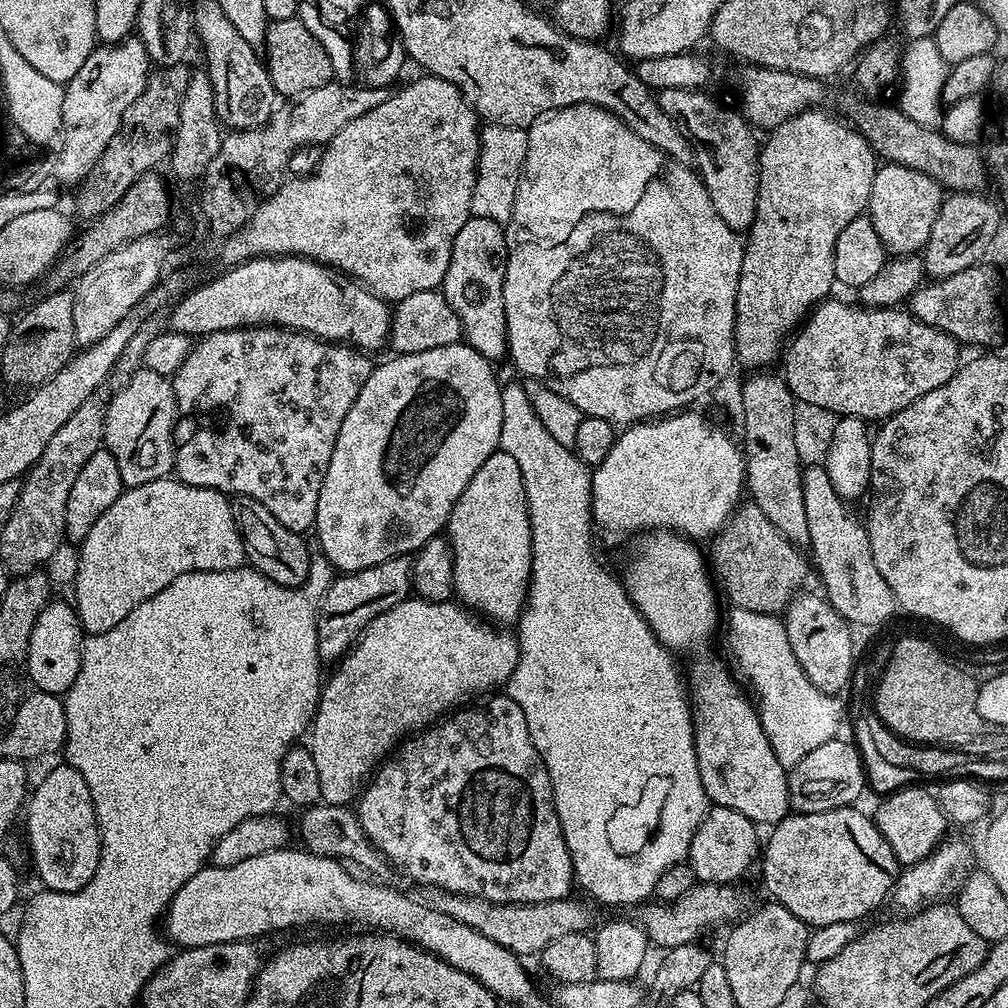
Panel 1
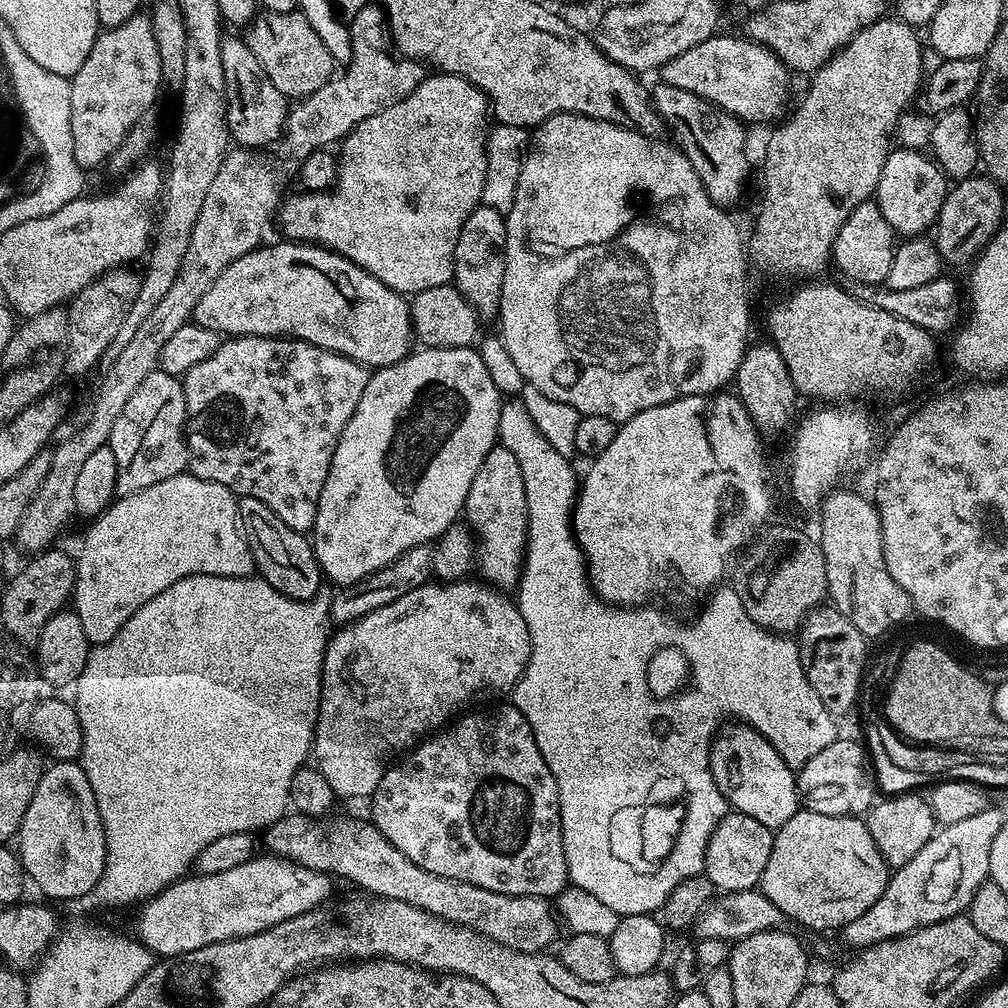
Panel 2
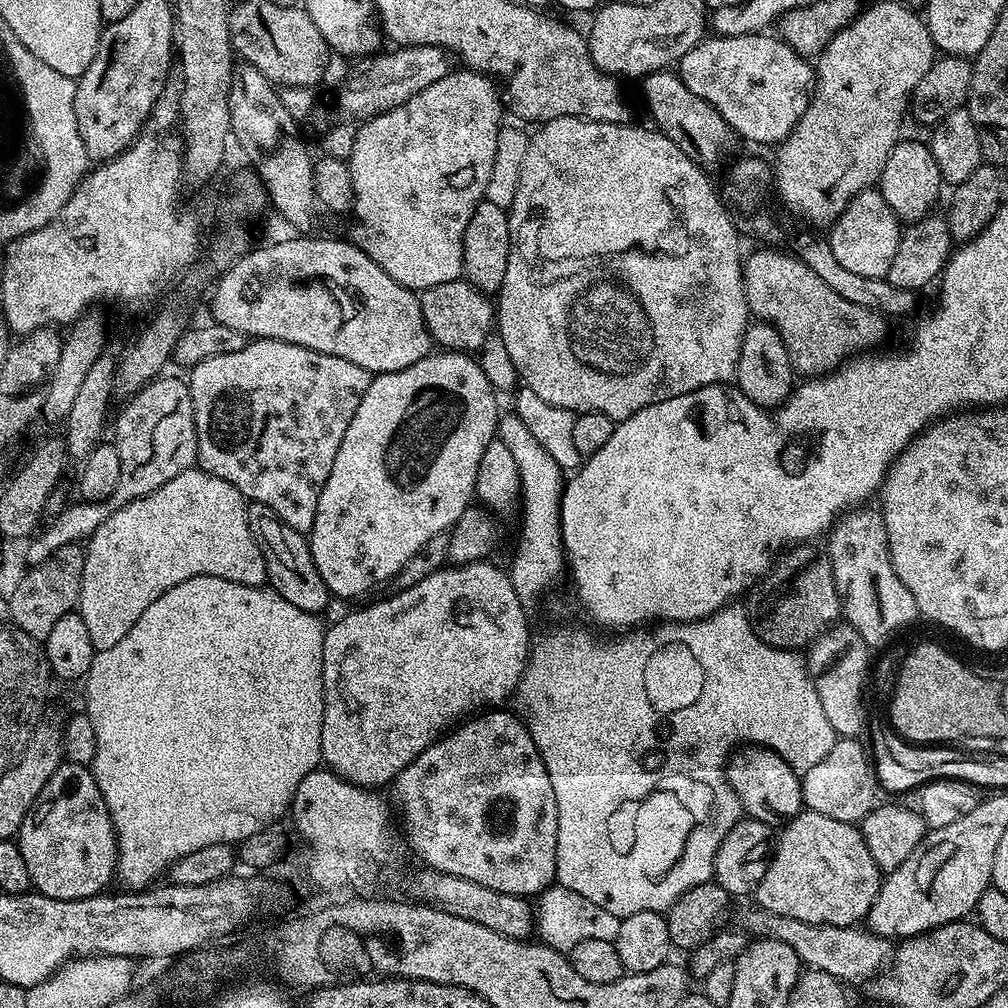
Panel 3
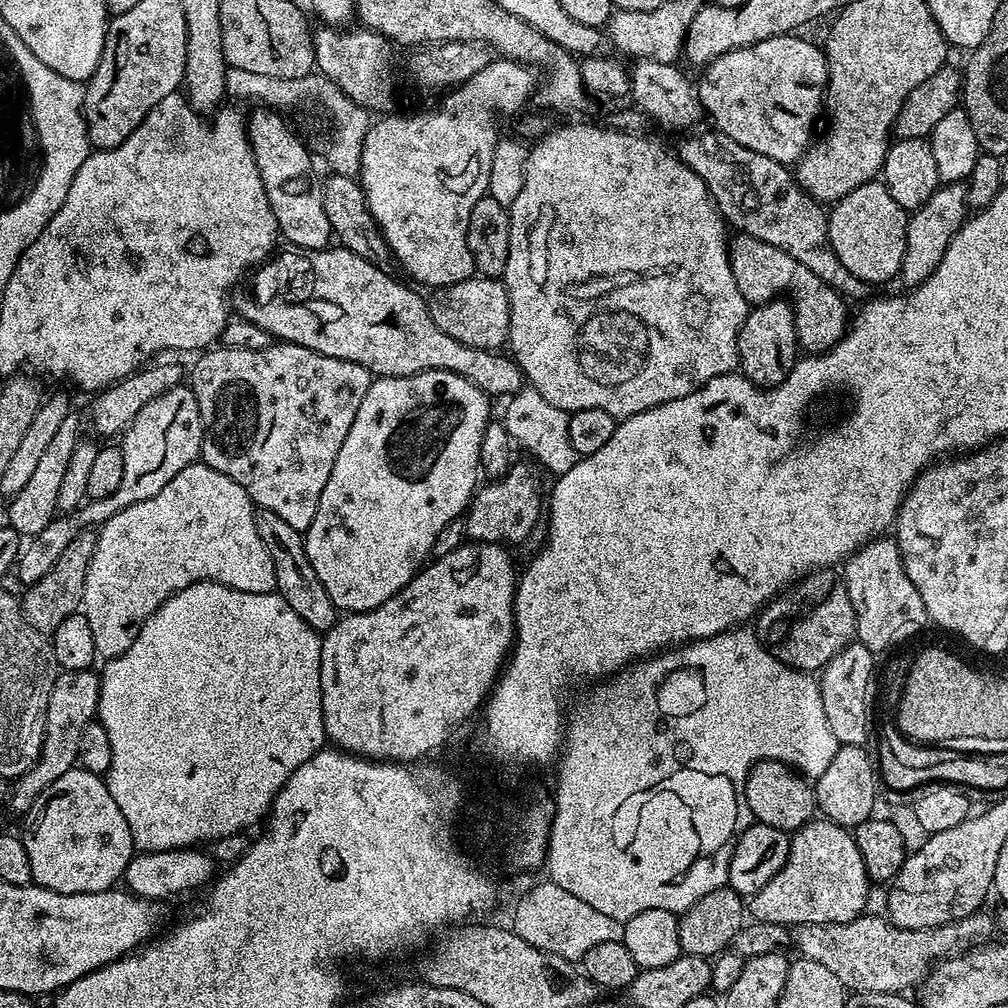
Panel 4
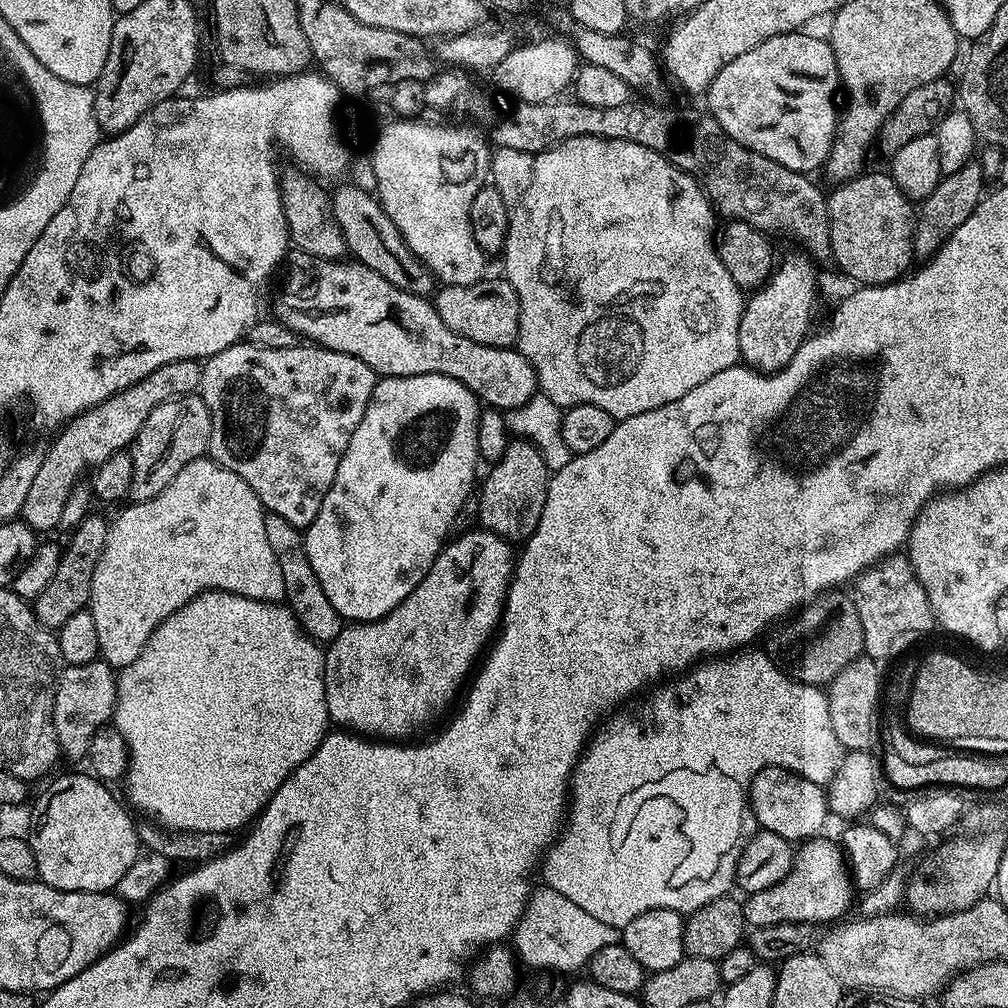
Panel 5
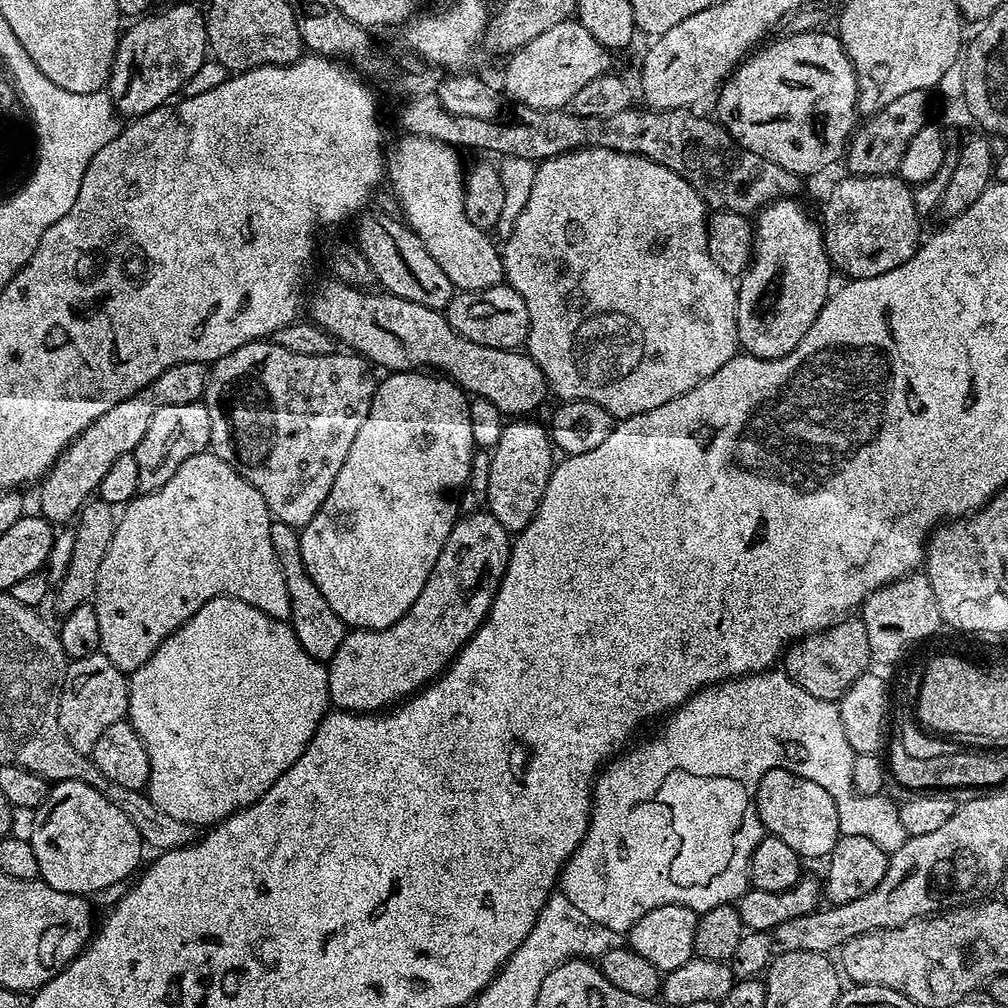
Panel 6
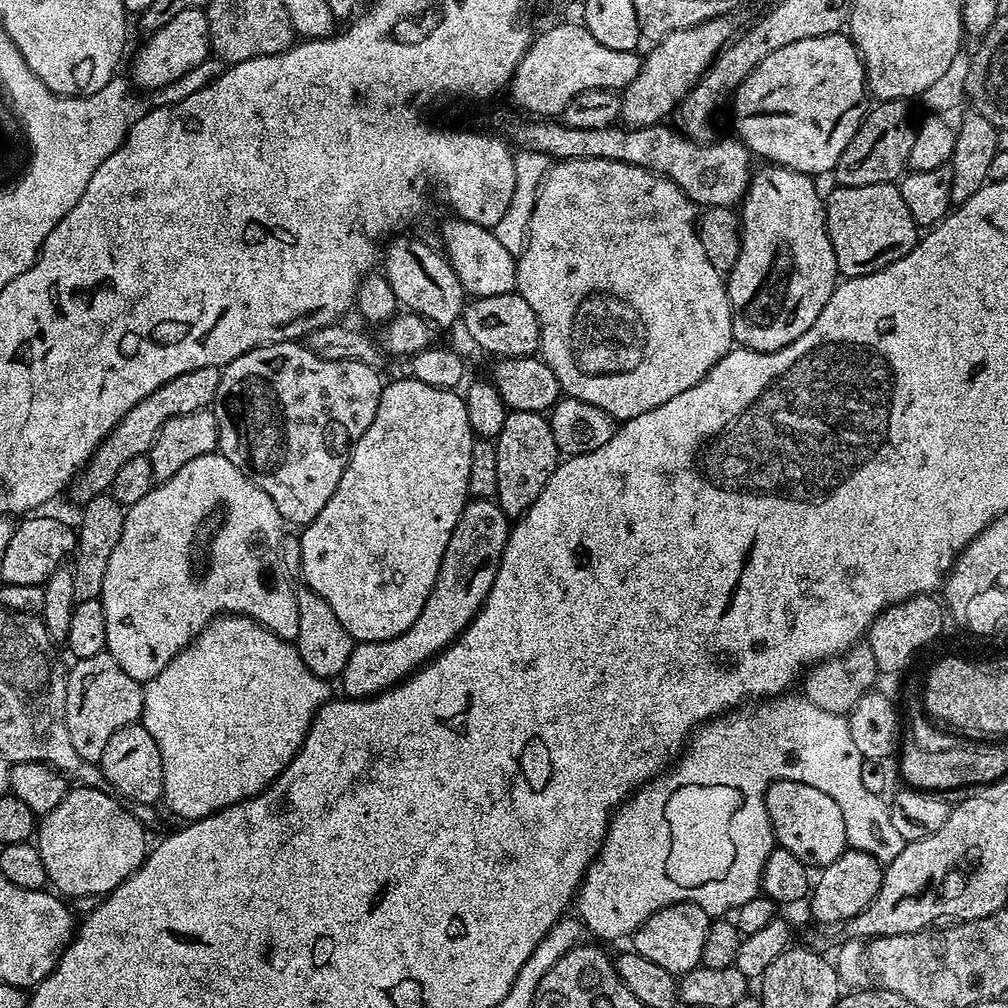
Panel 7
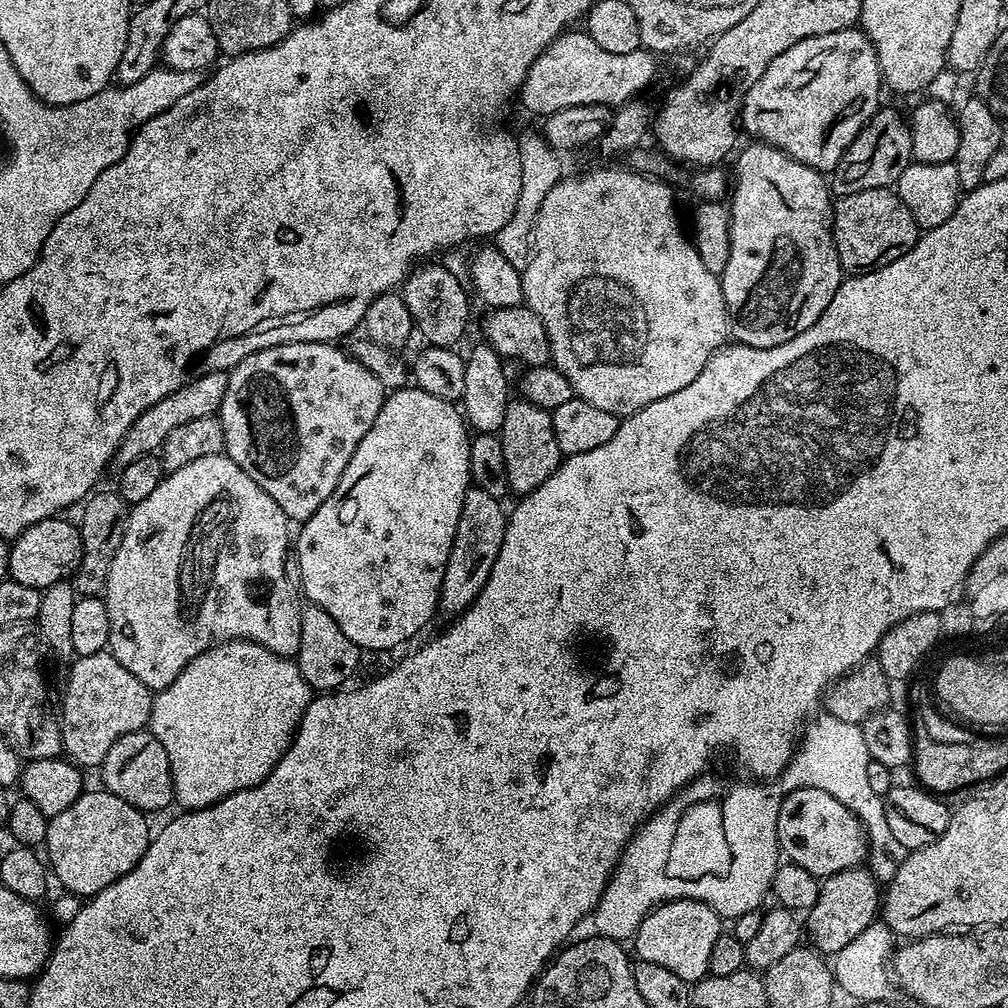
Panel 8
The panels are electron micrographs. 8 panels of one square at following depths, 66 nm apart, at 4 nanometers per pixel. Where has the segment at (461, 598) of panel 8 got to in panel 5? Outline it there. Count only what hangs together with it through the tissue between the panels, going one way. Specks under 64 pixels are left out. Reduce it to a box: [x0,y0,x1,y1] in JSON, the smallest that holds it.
[324,530,514,742]

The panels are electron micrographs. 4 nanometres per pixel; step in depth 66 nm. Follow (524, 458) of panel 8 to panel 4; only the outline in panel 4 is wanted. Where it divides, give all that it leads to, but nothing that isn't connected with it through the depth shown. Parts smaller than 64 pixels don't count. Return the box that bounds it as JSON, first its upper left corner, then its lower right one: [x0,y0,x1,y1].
[464,462,542,546]

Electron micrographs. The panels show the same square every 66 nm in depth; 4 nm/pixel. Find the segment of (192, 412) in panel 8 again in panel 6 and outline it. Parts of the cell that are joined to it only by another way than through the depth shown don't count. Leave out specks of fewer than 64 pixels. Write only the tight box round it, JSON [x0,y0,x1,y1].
[39,362,209,525]

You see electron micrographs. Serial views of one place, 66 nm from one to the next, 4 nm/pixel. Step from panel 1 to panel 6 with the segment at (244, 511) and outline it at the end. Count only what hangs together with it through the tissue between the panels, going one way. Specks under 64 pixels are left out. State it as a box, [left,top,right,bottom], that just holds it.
[270,522,346,662]

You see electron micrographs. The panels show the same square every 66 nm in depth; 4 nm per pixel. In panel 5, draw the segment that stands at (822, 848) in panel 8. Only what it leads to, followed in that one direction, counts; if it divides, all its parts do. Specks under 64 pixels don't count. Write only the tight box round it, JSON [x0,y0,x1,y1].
[750,768,830,842]

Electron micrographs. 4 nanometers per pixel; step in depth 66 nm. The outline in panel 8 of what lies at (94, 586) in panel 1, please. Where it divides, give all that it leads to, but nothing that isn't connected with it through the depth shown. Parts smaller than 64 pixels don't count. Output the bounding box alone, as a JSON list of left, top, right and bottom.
[102,454,302,690]

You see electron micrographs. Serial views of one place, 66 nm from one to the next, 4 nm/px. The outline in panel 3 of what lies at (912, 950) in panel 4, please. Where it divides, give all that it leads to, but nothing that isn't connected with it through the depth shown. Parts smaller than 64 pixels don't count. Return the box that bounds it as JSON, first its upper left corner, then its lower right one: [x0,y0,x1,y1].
[743,910,894,985]

